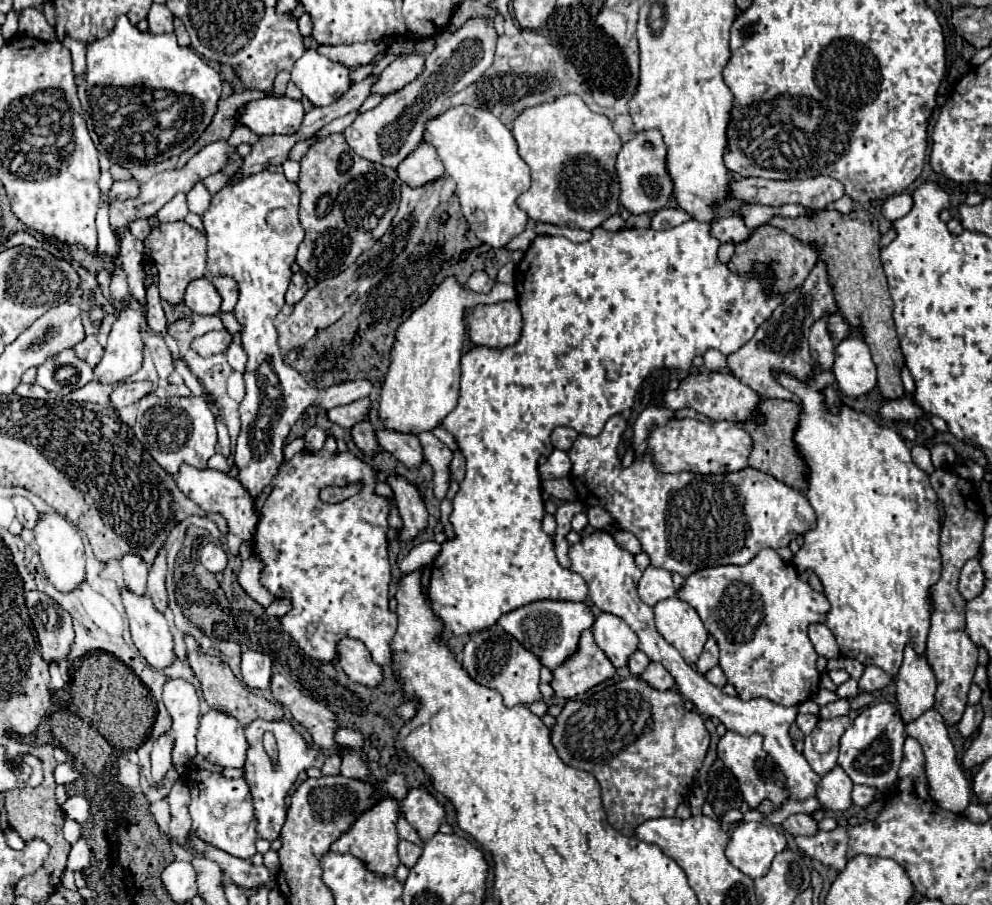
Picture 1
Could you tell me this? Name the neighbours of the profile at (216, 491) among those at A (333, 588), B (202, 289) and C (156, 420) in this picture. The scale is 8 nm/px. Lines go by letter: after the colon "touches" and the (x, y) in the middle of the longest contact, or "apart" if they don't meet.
A: touches (254, 529)
B: apart
C: touches (190, 465)

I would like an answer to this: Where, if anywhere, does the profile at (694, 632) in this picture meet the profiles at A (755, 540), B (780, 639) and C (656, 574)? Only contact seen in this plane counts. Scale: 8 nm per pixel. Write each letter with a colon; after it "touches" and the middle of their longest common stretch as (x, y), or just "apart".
A: apart
B: touches (696, 612)
C: touches (664, 598)

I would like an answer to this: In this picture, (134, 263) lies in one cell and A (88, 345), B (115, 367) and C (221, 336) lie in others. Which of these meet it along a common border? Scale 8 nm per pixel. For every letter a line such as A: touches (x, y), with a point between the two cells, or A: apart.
A: apart
B: touches (128, 287)
C: apart

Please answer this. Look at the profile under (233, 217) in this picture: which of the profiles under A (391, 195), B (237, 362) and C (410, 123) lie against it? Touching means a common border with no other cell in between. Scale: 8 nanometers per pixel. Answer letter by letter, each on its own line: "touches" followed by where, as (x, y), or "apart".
A: touches (299, 223)
B: touches (246, 356)
C: apart

